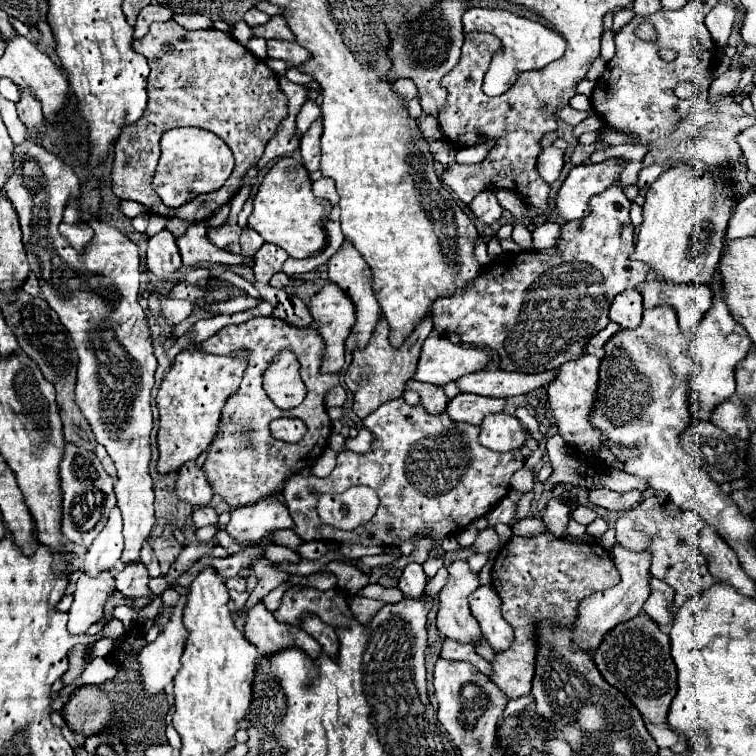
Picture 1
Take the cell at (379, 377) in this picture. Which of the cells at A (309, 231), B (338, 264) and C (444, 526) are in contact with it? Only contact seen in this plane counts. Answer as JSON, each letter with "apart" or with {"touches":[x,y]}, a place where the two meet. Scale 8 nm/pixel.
{"A":"apart","B":{"touches":[369,339]},"C":{"touches":[381,405]}}

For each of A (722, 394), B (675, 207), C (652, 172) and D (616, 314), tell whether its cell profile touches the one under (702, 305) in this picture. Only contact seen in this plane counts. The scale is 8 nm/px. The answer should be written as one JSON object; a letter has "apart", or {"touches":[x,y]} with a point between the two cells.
{"A":{"touches":[711,305]},"B":{"touches":[679,284]},"C":"apart","D":{"touches":[641,298]}}

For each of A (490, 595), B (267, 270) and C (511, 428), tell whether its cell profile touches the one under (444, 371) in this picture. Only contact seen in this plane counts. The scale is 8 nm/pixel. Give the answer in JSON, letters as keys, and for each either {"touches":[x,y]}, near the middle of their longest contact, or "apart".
{"A":"apart","B":"apart","C":"apart"}

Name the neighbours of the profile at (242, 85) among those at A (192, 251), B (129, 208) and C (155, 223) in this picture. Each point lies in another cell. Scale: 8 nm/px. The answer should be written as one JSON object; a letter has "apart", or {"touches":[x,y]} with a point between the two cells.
{"A":{"touches":[198,221]},"B":{"touches":[135,201]},"C":{"touches":[158,215]}}

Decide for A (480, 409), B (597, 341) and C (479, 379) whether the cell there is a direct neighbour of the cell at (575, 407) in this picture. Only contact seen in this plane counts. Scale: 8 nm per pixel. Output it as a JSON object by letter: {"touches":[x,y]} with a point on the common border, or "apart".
{"A":"apart","B":{"touches":[593,355]},"C":{"touches":[555,379]}}

